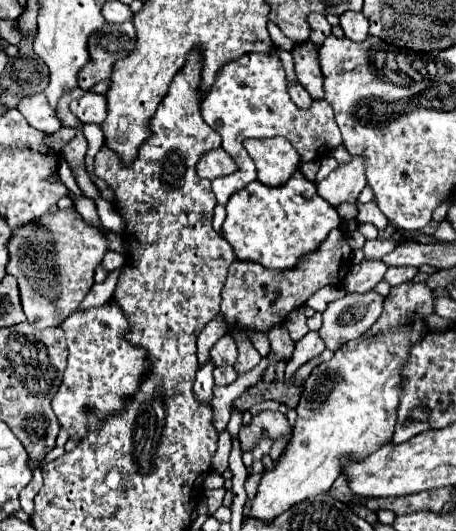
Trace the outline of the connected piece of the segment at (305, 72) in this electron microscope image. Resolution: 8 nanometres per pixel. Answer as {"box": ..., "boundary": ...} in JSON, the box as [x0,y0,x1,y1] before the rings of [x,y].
{"box":[293,42,323,98],"boundary":[[[303,42],[293,48],[293,60],[295,60],[295,74],[297,80],[309,90],[313,98],[323,98],[323,74],[321,66],[317,62],[317,46],[313,42]]]}

